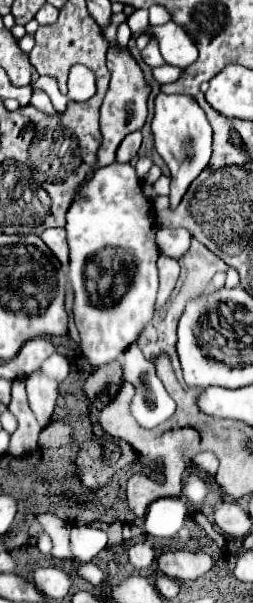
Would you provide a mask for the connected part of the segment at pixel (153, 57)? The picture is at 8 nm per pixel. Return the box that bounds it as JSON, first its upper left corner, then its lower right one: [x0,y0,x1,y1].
[141,39,165,67]

